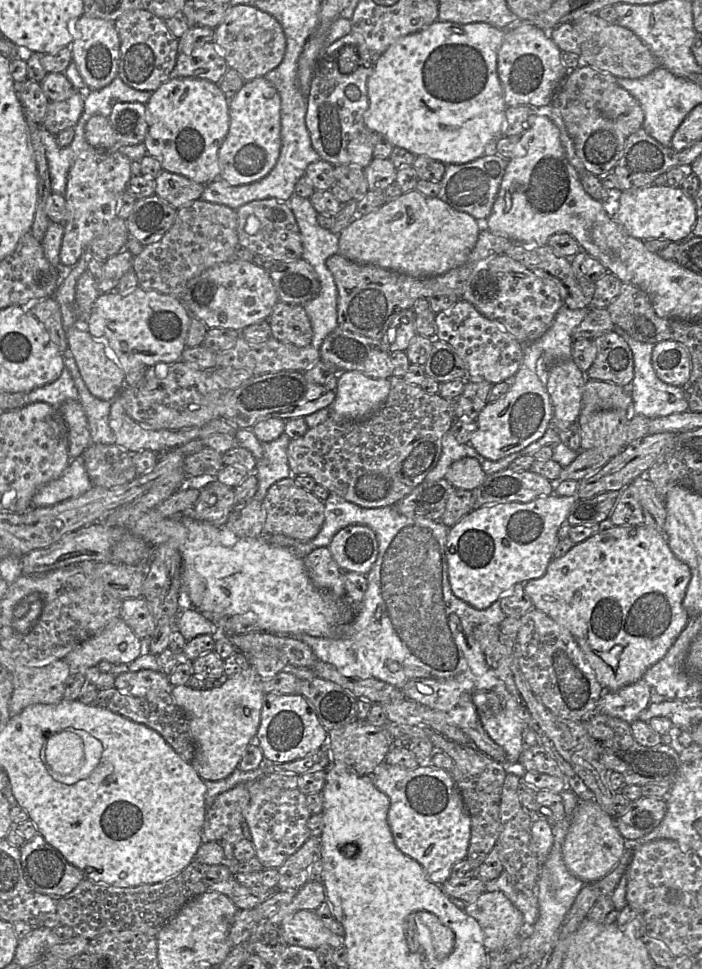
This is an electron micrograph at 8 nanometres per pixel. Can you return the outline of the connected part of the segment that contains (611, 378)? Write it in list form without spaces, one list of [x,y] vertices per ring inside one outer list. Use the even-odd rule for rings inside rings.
[[[614,331],[594,340],[596,358],[585,373],[588,379],[629,387],[634,377],[633,355],[626,341]]]

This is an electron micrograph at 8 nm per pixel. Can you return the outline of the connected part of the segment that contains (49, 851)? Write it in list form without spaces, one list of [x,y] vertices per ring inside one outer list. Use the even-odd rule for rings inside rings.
[[[37,833],[20,848],[21,865],[27,884],[36,892],[60,898],[73,891],[85,879],[80,869],[70,864],[65,857],[45,838]]]

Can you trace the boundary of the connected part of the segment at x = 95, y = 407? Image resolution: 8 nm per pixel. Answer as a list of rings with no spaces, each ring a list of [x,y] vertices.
[[[65,357],[65,367],[70,372],[77,388],[78,400],[85,411],[92,442],[114,444],[115,435],[109,426],[112,401],[100,400],[89,392],[73,357]]]

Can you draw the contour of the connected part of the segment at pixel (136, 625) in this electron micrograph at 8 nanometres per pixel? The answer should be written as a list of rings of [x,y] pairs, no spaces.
[[[142,597],[125,599],[121,617],[141,639],[149,638],[157,628],[153,614]]]

